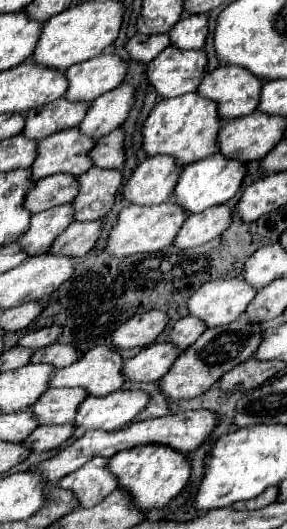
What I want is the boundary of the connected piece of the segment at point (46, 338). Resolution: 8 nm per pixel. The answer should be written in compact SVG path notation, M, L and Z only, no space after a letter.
M51 325L51 327L43 327L39 331L33 331L33 333L23 335L17 345L19 347L29 347L29 349L41 349L41 347L53 345L59 335L61 335L61 327Z

